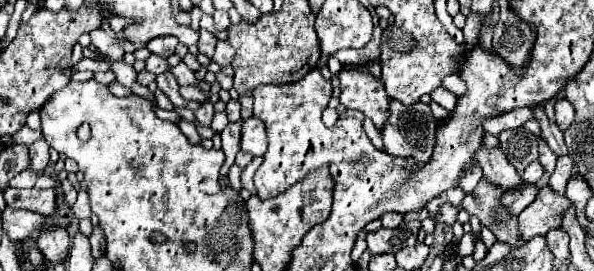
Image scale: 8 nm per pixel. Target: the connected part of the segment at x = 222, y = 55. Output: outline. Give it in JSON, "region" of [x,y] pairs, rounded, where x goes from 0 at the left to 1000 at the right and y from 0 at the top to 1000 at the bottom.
{"region":[[[365,148],[365,177],[362,177],[362,199],[359,199],[359,221],[362,221],[372,251],[389,236],[389,221],[392,221],[392,177],[386,170],[386,155]]]}

